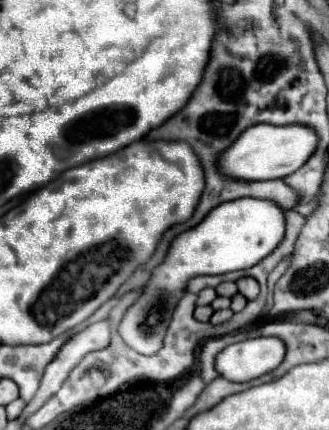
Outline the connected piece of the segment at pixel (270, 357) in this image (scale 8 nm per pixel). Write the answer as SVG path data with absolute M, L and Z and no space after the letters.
M275 336L249 338L225 348L217 360L217 372L231 382L249 382L273 372L285 358L285 342Z

